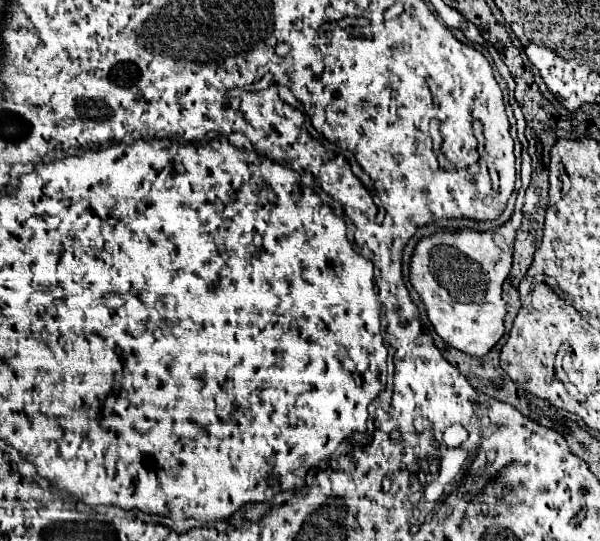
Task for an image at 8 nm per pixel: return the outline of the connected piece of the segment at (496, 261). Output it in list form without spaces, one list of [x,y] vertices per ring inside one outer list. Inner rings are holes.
[[[525,187],[519,189],[511,219],[495,231],[473,231],[467,227],[459,231],[437,231],[419,239],[411,257],[409,281],[425,305],[431,325],[447,345],[471,357],[483,357],[505,331],[503,319],[507,309],[501,299],[501,285],[511,271],[513,239],[521,225],[523,191]],[[455,251],[465,257],[455,257]]]

